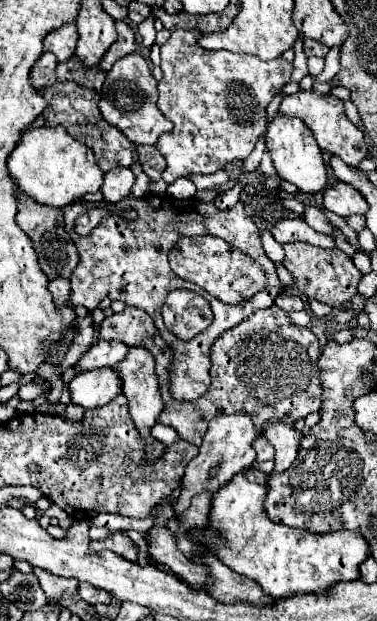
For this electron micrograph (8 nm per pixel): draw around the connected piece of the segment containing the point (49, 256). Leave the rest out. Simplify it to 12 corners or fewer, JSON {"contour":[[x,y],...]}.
{"contour":[[18,196],[16,222],[42,272],[70,278],[78,252],[62,210]]}

